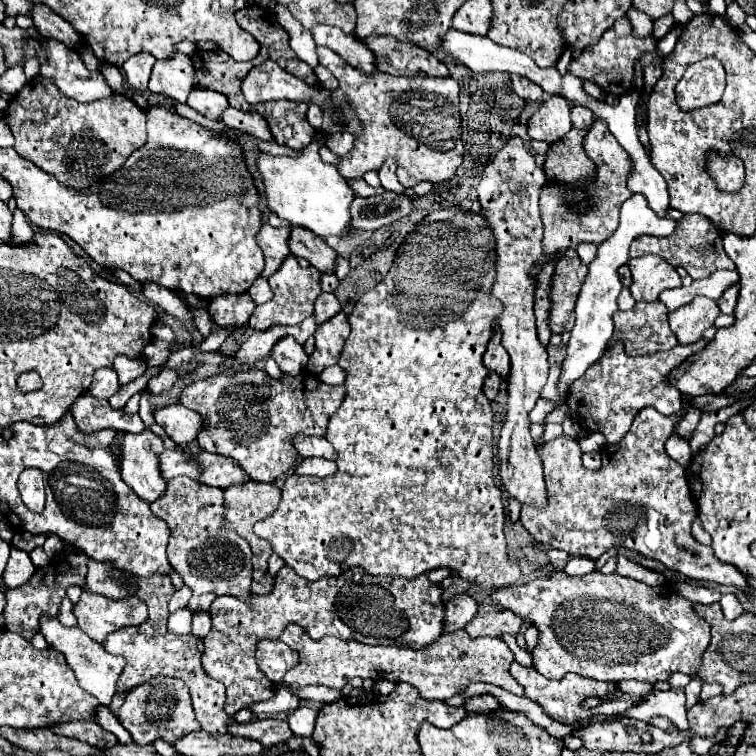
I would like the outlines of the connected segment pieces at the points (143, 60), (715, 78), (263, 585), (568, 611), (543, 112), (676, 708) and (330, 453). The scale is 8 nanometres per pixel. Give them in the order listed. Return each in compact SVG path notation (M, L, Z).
M137 53L131 59L127 59L125 65L123 65L123 73L125 73L127 83L133 89L137 89L139 93L147 91L147 83L149 83L149 77L151 77L153 63L155 63L153 55L149 55L149 53Z
M707 57L687 67L685 75L675 87L677 103L681 109L699 109L713 105L722 97L726 73L720 61Z
M254 570L251 591L253 594L266 595L273 589L274 579L268 572Z
M555 569L549 575L537 577L525 585L495 589L491 593L491 601L499 609L509 609L523 621L529 621L533 627L537 627L539 643L537 653L531 653L533 667L547 679L561 679L567 673L577 673L597 681L637 679L655 683L667 681L675 671L695 675L701 655L711 639L709 625L697 617L693 605L687 599L681 599L673 587L649 587L637 579L621 577L617 573L603 575L593 571L583 577L575 577Z
M561 95L547 97L529 119L529 137L547 143L555 143L557 139L563 139L571 127L569 109L571 107L565 97Z
M669 689L669 691L653 691L649 693L643 703L633 707L631 711L625 711L617 715L613 721L619 721L621 717L635 717L641 721L649 721L651 717L667 717L675 727L689 729L687 723L687 709L685 709L685 691L683 689Z
M299 433L293 437L293 447L301 457L325 457L331 461L337 459L335 449L327 443L325 437L311 437L311 435Z

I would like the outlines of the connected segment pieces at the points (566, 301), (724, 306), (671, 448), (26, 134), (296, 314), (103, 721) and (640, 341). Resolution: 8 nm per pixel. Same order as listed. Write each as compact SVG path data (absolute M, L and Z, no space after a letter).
M571 247L555 265L553 289L551 289L551 317L549 327L553 333L565 333L573 329L575 301L583 287L587 265L581 263L577 251Z
M731 285L723 291L721 299L719 299L719 307L723 313L727 315L733 315L735 313L735 305L737 305L737 297L739 297L739 287L737 285Z
M671 435L665 443L665 449L667 453L679 461L683 467L689 465L689 459L691 459L691 447L689 447L689 441L685 437L679 437L679 435Z
M31 79L25 83L25 87L13 95L9 101L7 111L3 113L7 125L13 131L15 137L15 151L33 161L39 169L43 169L49 175L55 175L55 179L67 187L73 189L85 189L91 187L97 179L111 175L117 171L127 157L145 145L147 141L147 129L145 129L145 111L139 109L127 95L113 93L105 99L93 101L93 103L77 103L73 99L65 99L53 83L45 79Z
M289 255L281 267L269 277L269 285L273 289L273 299L259 305L257 311L253 311L253 319L249 321L251 329L269 329L273 325L297 325L301 323L305 317L309 317L313 313L313 303L321 293L319 287L319 271L315 267L307 267L301 269L297 265L297 257Z
M99 705L97 707L97 711L95 711L95 723L99 725L99 727L103 727L105 731L109 731L109 733L113 733L117 739L119 739L119 743L121 745L129 745L129 743L133 743L133 737L131 737L131 733L119 723L119 719L107 709L107 707L103 707L103 705Z
M659 301L635 303L635 307L629 309L629 311L617 311L615 313L615 335L613 335L613 339L621 339L625 343L625 351L631 357L669 351L669 349L677 347L679 341L673 335L673 331L669 329L667 313L669 313L667 307L663 303L659 303Z

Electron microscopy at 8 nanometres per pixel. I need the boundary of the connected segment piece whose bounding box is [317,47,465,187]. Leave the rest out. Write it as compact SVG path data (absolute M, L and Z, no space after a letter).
M317 47L319 63L327 67L335 79L339 81L339 89L345 93L349 107L357 115L357 119L363 125L363 133L355 137L355 145L349 155L339 157L337 171L343 179L361 179L367 171L379 171L381 165L389 159L397 159L397 177L403 183L403 187L415 187L419 181L433 181L441 183L455 175L457 167L461 165L465 157L465 149L461 149L461 117L459 117L459 85L451 77L393 77L383 71L375 73L363 73L357 67L347 65L335 51L329 47Z

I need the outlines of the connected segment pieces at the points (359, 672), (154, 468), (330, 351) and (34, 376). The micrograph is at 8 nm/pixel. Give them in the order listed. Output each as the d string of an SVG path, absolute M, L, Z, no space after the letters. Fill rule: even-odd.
M289 625L279 639L299 653L299 667L293 667L285 675L285 683L289 683L291 689L303 689L309 685L325 685L329 689L341 691L343 685L349 683L353 677L361 677L361 679L387 677L393 683L399 683L399 681L413 683L413 687L417 687L421 695L425 695L425 699L449 699L455 693L459 693L465 685L475 681L493 683L515 695L525 695L525 689L509 673L509 667L515 661L515 655L507 647L507 643L495 637L471 639L465 629L441 635L435 643L419 651L409 647L395 647L395 645L371 647L359 641L343 641L333 635L325 635L323 639L315 641L309 637L309 633L301 625Z
M149 429L141 433L123 433L119 443L119 467L123 481L147 503L161 497L165 479L159 471L163 441Z
M343 311L321 323L315 331L315 353L309 357L309 369L319 375L325 367L335 365L347 337L349 323Z
M35 371L22 373L17 380L17 385L25 393L40 389L43 385L43 381L39 374Z

